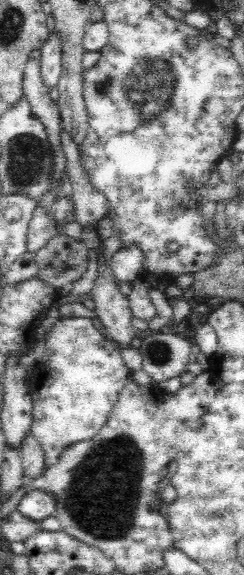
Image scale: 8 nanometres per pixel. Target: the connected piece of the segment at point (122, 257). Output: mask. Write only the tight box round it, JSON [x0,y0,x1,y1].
[110,244,146,283]

